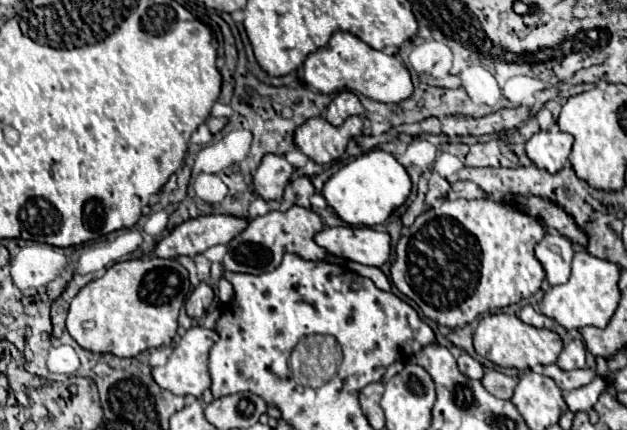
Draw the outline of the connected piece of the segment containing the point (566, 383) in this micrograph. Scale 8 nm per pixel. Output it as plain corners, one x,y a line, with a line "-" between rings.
556,364
544,366
544,376
550,376
562,390
576,390
582,388
586,384
590,384
590,380
594,378
594,370
562,370

